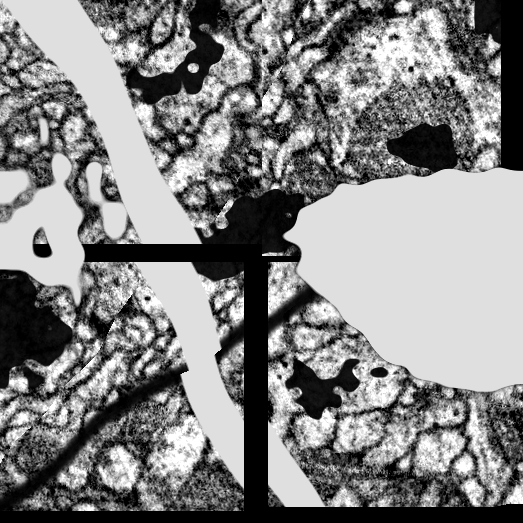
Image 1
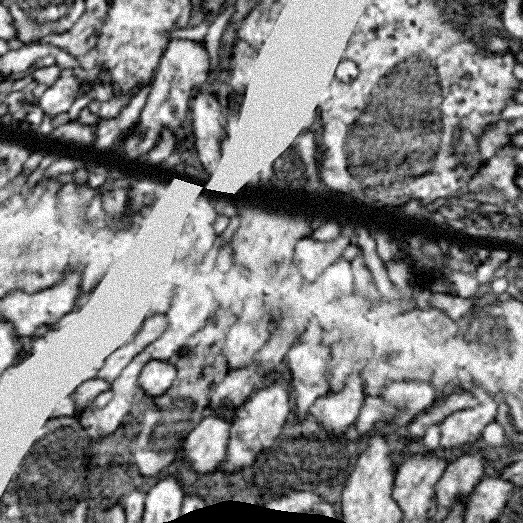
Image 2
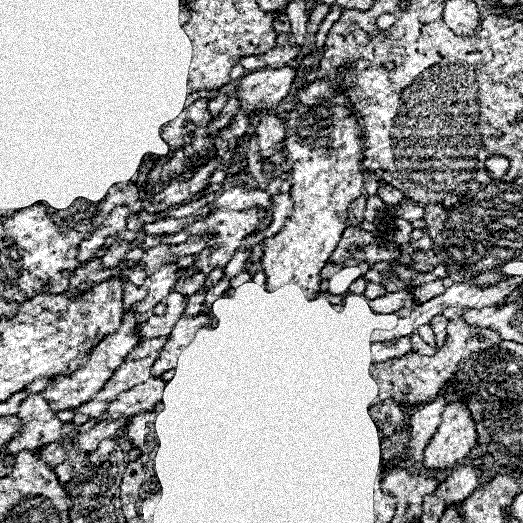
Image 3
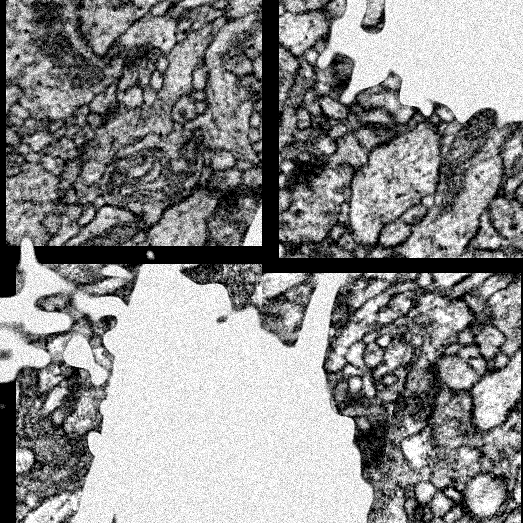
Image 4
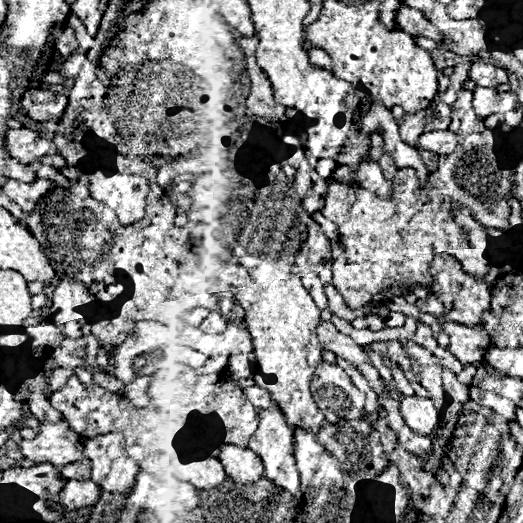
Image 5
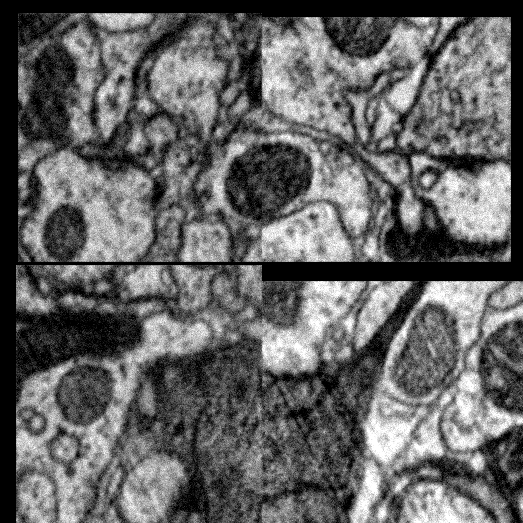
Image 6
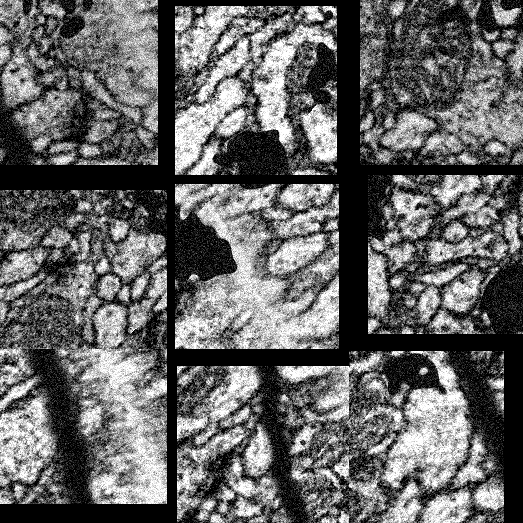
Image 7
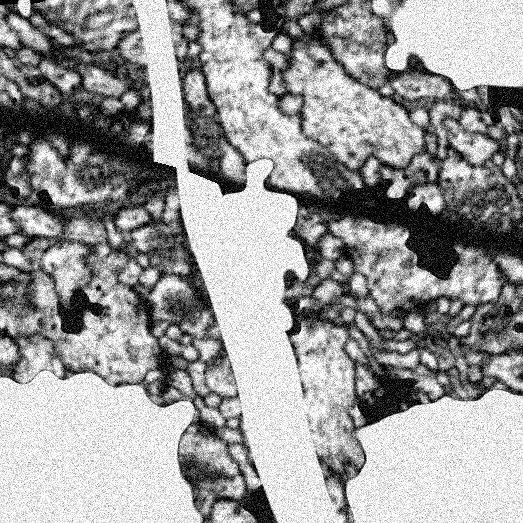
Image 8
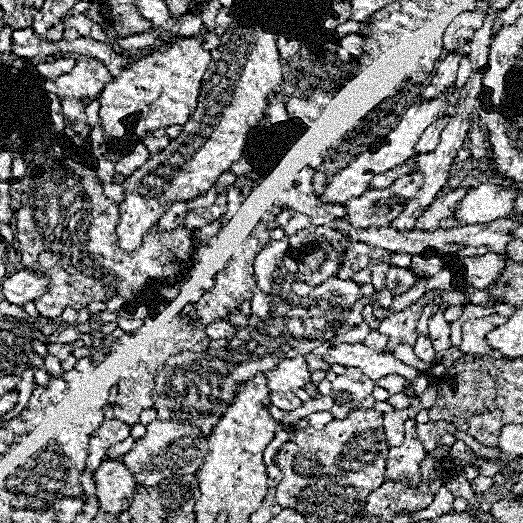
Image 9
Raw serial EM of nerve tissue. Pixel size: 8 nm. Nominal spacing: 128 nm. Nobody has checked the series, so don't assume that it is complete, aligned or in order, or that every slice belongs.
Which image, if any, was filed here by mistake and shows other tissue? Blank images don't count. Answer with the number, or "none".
6

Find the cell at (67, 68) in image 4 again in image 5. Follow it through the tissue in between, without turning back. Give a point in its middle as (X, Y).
(406, 245)

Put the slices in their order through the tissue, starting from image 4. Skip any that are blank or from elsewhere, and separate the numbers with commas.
4, 9, 7, 8, 5, 1, 2, 3

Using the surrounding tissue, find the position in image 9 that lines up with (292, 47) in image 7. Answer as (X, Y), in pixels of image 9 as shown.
(515, 30)

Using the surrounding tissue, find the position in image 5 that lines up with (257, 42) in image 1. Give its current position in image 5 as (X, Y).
(297, 13)

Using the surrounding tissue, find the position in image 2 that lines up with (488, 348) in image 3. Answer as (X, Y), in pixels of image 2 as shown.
(481, 308)

